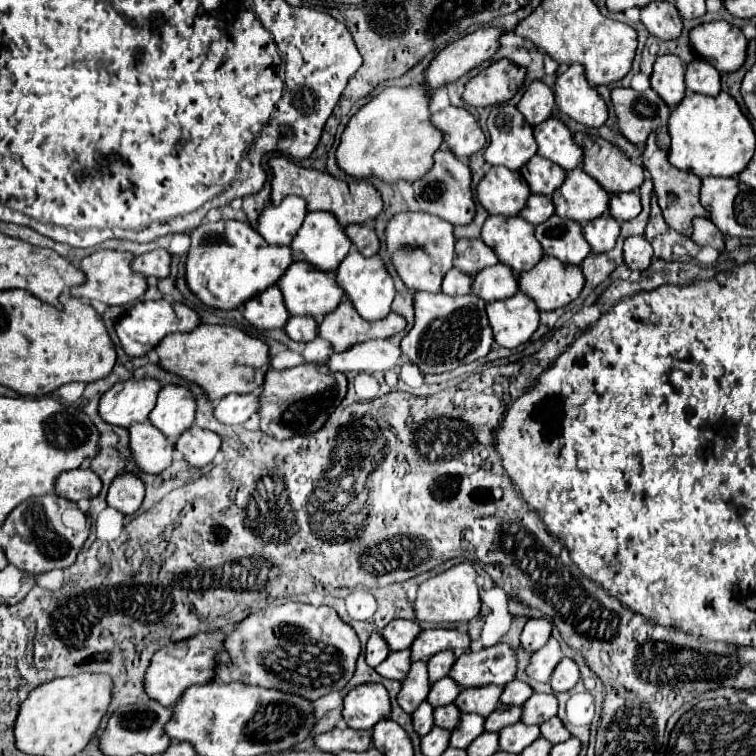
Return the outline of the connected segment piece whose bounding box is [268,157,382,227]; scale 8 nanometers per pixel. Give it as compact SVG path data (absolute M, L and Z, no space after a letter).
M272 157L268 161L268 167L272 171L272 183L270 183L272 205L280 205L284 197L296 195L306 201L308 211L328 211L344 227L350 223L368 223L382 211L380 193L368 181L338 181L328 173L320 173L316 169L304 169L300 165L294 165L286 157Z

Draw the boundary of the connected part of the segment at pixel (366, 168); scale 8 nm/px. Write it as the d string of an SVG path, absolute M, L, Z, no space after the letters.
M386 87L348 121L336 151L338 167L350 177L378 177L386 183L412 183L426 175L432 167L432 155L444 141L442 133L430 123L428 103L424 87Z

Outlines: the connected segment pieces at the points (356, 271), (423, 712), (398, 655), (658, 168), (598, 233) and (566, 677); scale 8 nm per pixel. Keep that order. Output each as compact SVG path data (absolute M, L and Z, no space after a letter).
M350 251L346 259L340 263L336 269L336 283L344 291L346 299L354 305L358 315L366 321L378 321L390 313L390 305L394 299L394 283L392 277L388 275L382 259L378 255L374 257L362 257L358 251Z
M424 701L420 703L420 707L412 713L412 719L414 719L414 729L420 737L424 737L426 733L430 733L430 729L434 727L434 707Z
M406 649L406 651L392 651L376 667L376 671L382 677L386 677L386 679L398 679L398 681L402 681L406 677L406 673L410 671L410 665L412 665L412 661L410 661L410 649Z
M650 133L648 141L646 141L646 149L642 153L642 163L644 163L644 169L650 173L650 177L654 181L654 193L656 193L658 205L662 209L664 221L674 231L690 237L692 235L692 219L706 215L706 209L702 209L702 205L700 205L700 179L692 173L684 173L684 171L672 167L666 151L658 149L654 133Z
M602 215L584 225L584 237L590 245L590 253L606 253L616 245L620 233L620 223L610 215Z
M564 657L556 665L556 669L554 669L550 685L558 693L558 691L570 691L578 681L580 681L580 669L578 669L578 665L572 659Z

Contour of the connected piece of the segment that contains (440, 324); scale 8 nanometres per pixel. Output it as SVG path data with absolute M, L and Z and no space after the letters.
M444 293L414 295L414 327L402 339L404 357L418 365L422 373L444 373L460 365L486 357L492 349L492 329L484 311L484 301L476 295L450 297Z

